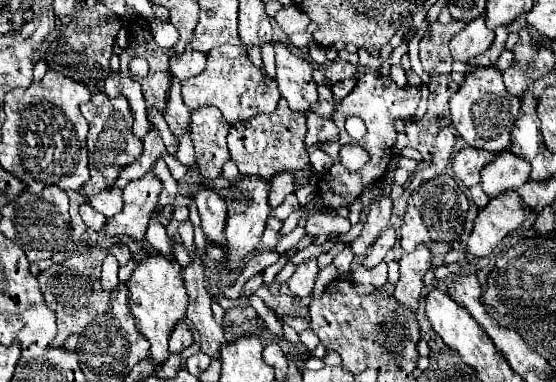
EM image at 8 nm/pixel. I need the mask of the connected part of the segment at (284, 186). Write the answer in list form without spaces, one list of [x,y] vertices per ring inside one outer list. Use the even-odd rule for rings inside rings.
[[[288,172],[276,174],[270,178],[270,194],[268,194],[268,204],[270,210],[274,210],[290,192],[294,192],[294,176]]]

